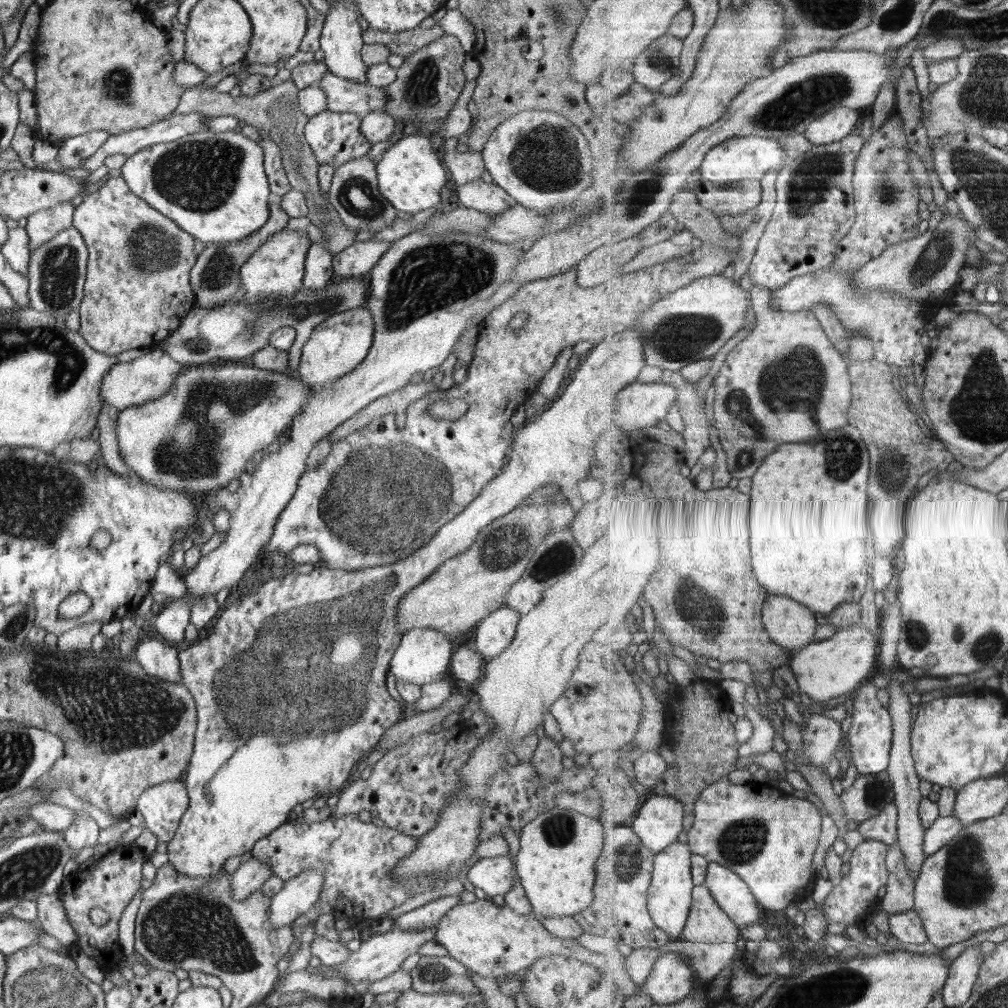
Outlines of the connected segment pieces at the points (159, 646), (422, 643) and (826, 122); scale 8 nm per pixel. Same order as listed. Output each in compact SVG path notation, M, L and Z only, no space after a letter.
M153 639L138 642L134 649L134 660L140 662L146 674L166 682L183 683L178 650L172 644L164 640Z
M422 627L410 629L403 634L400 646L394 651L389 671L394 674L397 681L419 687L429 682L442 680L446 672L450 670L449 664L453 655L450 641L450 637L439 630Z
M836 107L814 120L805 135L817 145L840 142L859 131L863 118L860 109Z

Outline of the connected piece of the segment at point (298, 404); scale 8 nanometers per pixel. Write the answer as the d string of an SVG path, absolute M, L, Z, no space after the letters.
M230 364L230 366L224 366L224 368L193 368L193 366L186 365L182 373L180 373L173 382L173 385L169 388L169 391L162 397L153 401L141 405L132 405L130 407L123 408L116 414L116 439L119 446L119 455L122 460L129 466L133 474L143 478L154 486L160 488L172 489L172 490L184 490L192 492L211 492L215 489L226 489L228 484L232 480L239 480L244 472L247 472L246 464L249 460L252 460L252 456L256 452L266 451L267 446L270 446L272 442L276 442L283 434L288 432L290 425L294 417L303 409L303 406L307 404L309 398L313 395L313 391L310 385L304 385L303 380L296 375L291 375L287 372L274 372L272 370L262 370L249 365L249 368L238 366L238 364Z

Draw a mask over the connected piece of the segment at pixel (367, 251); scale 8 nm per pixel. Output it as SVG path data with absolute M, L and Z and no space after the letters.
M370 239L356 241L333 256L335 279L366 277L378 259L390 248L391 242Z

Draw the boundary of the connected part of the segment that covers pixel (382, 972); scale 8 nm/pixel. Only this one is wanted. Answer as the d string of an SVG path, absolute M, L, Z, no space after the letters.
M436 927L423 930L402 930L401 928L393 928L386 933L375 932L368 940L361 941L360 948L357 951L350 951L345 961L332 965L325 970L328 977L338 977L347 980L355 980L360 982L376 982L382 980L394 972L401 970L400 965L405 962L411 954L416 954L422 944L429 940L434 940Z

